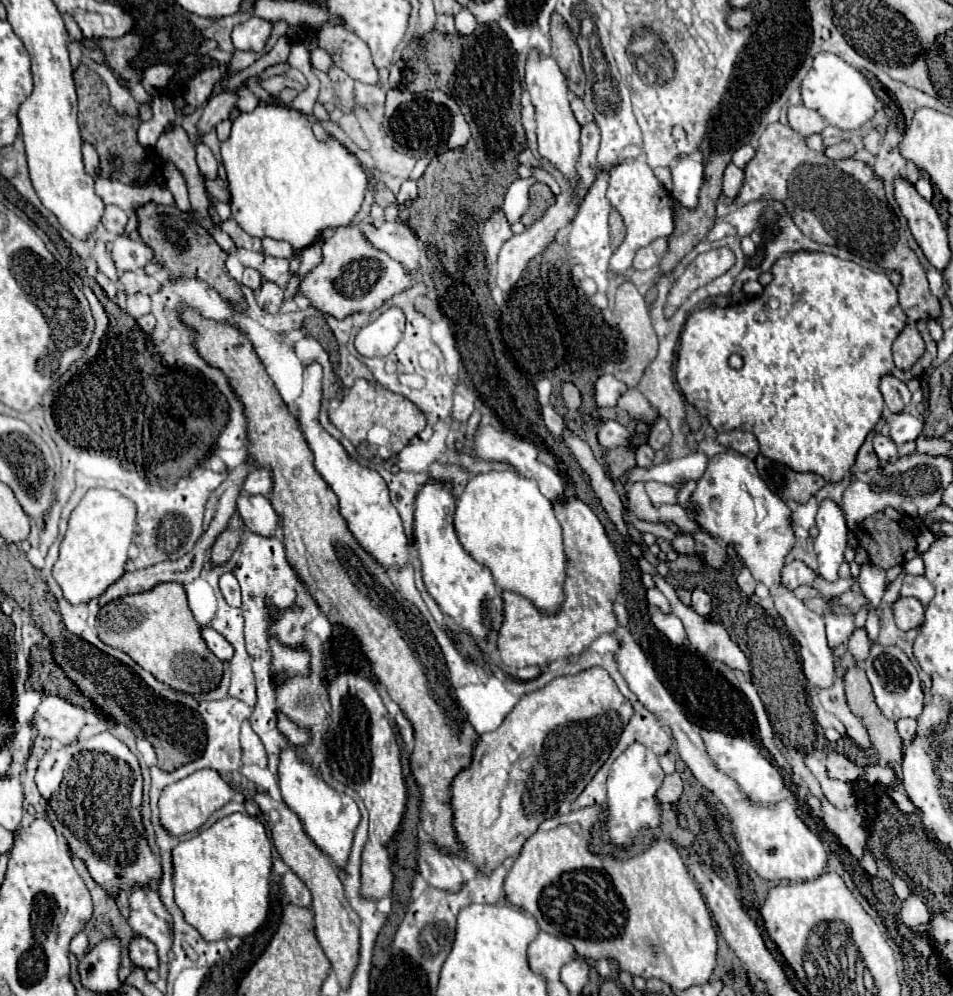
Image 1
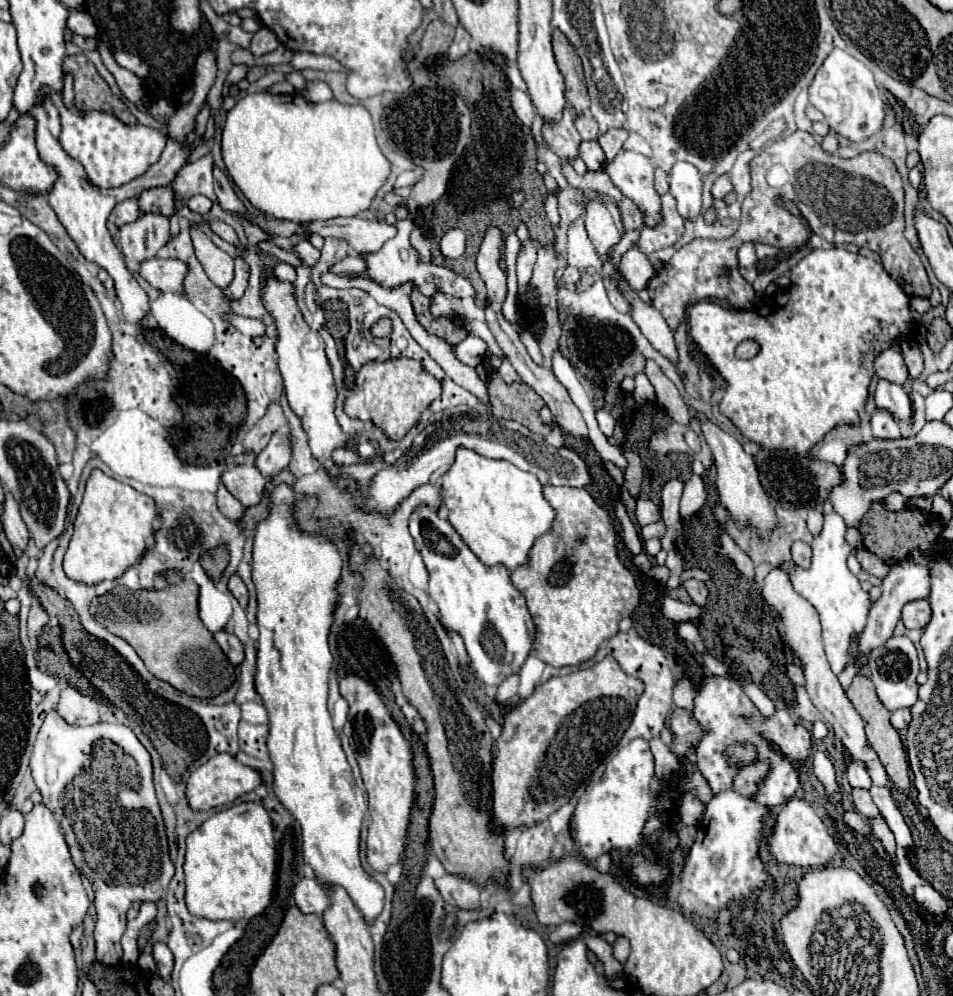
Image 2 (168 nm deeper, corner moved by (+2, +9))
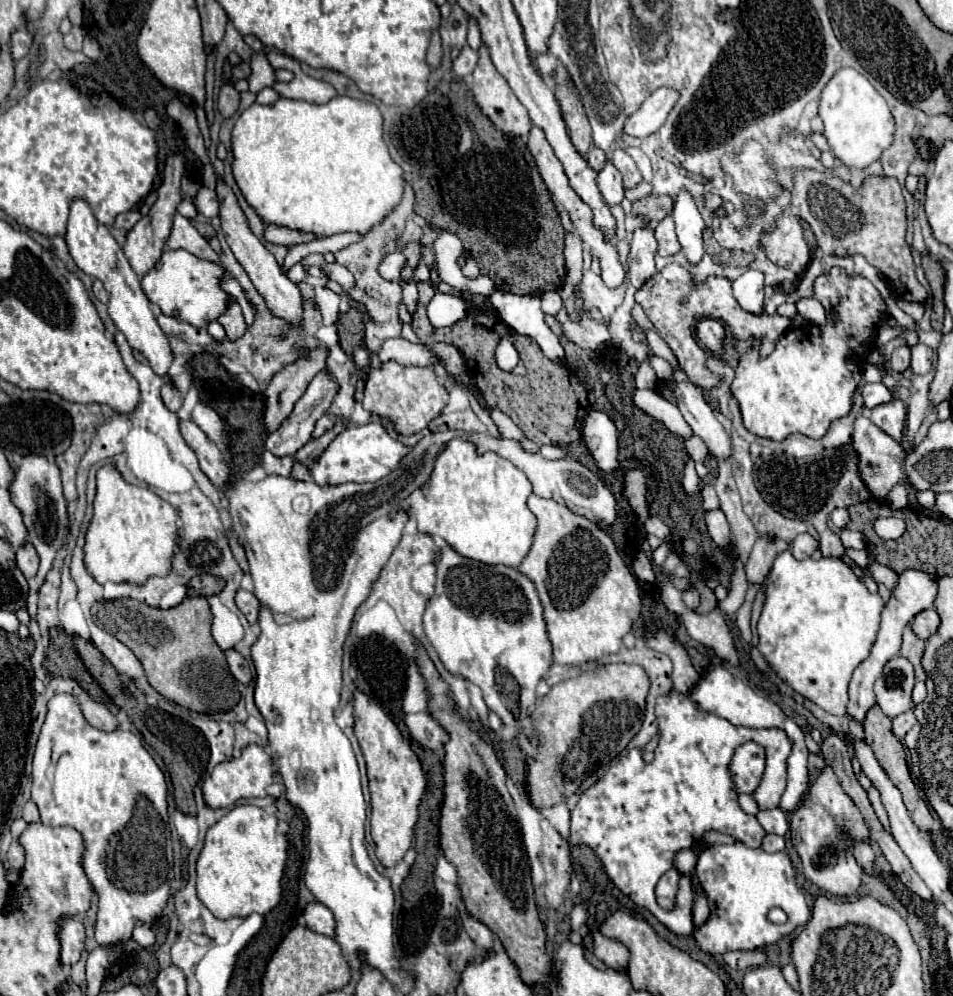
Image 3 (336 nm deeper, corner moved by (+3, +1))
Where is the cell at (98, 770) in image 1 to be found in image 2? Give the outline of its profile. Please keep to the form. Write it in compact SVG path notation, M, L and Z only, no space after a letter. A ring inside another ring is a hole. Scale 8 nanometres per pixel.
M52 711L38 733L30 767L34 783L42 793L44 805L54 813L56 821L60 823L60 831L66 837L76 867L82 875L90 879L94 887L94 905L98 913L94 929L96 961L114 967L120 963L122 957L120 937L126 927L126 911L134 901L158 901L160 897L164 897L168 883L174 877L174 865L168 857L166 827L154 795L150 755L136 739L132 729L128 729L126 725L100 723L90 727L70 727L62 721L62 717L58 717L56 711ZM50 733L74 733L74 775L70 777L70 781L66 781L68 773L62 773L62 767L58 767L60 759L56 759L56 755L52 753L54 749L50 749Z

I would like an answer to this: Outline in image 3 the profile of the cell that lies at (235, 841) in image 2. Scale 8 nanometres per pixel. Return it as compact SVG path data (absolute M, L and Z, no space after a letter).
M237 805L209 827L205 847L197 861L197 895L205 907L219 919L247 917L251 913L269 913L281 899L283 871L287 863L287 837L277 833L277 817L255 805Z

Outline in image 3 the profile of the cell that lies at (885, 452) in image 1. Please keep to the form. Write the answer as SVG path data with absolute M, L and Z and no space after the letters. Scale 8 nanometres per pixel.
M893 395L893 401L877 405L871 411L871 421L877 427L881 427L885 433L889 433L893 439L899 441L903 433L903 425L905 425L905 415L907 415L907 409L905 409L903 399Z

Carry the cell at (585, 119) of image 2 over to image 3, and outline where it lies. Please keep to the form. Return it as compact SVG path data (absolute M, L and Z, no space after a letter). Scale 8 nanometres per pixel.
M591 147L591 149L589 149L589 155L587 155L587 163L591 165L593 171L599 173L599 171L605 167L605 163L607 163L607 155L605 155L601 149Z

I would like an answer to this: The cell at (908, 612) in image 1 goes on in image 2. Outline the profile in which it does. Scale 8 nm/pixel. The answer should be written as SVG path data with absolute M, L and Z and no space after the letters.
M910 601L902 609L902 621L906 629L924 629L930 621L930 611L916 611L916 601Z

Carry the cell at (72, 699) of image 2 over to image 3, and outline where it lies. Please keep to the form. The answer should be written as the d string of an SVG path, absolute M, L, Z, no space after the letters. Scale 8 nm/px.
M89 699L89 701L83 701L83 713L85 713L85 719L89 721L89 725L101 729L101 731L115 731L117 729L117 717L101 703Z

